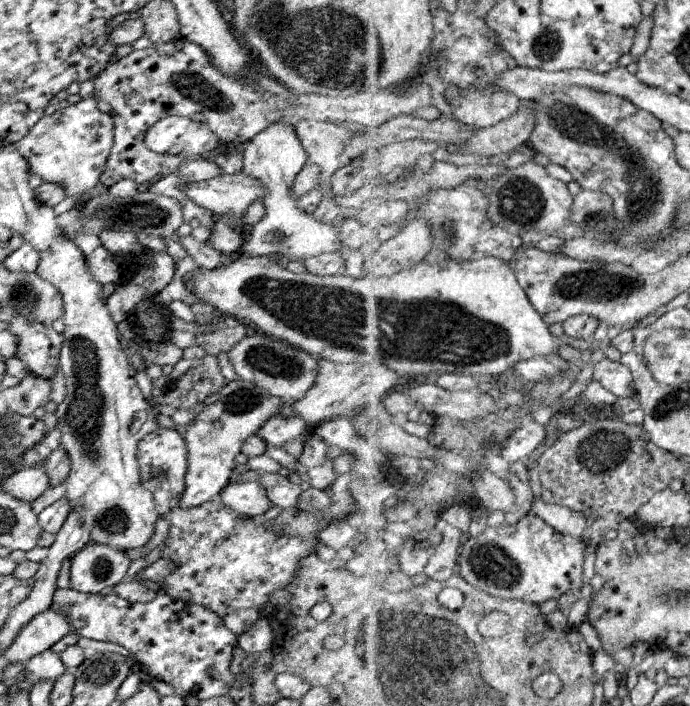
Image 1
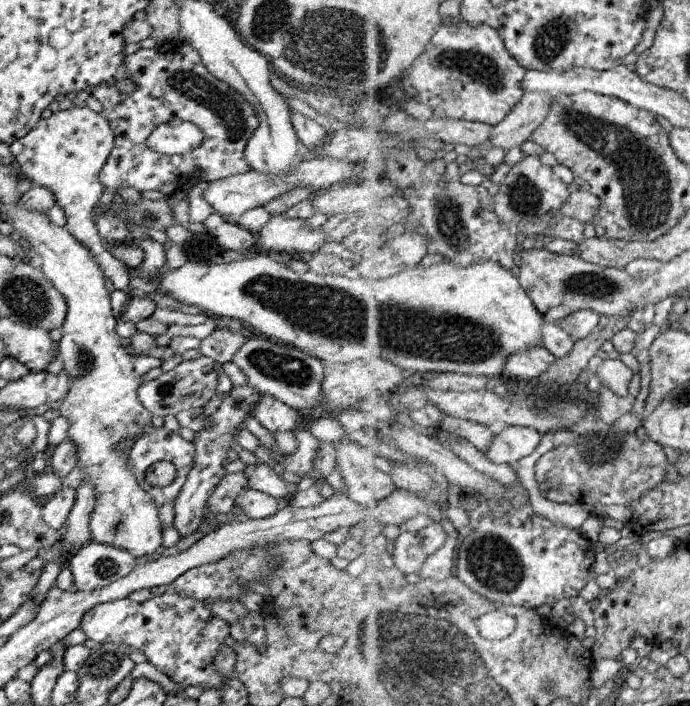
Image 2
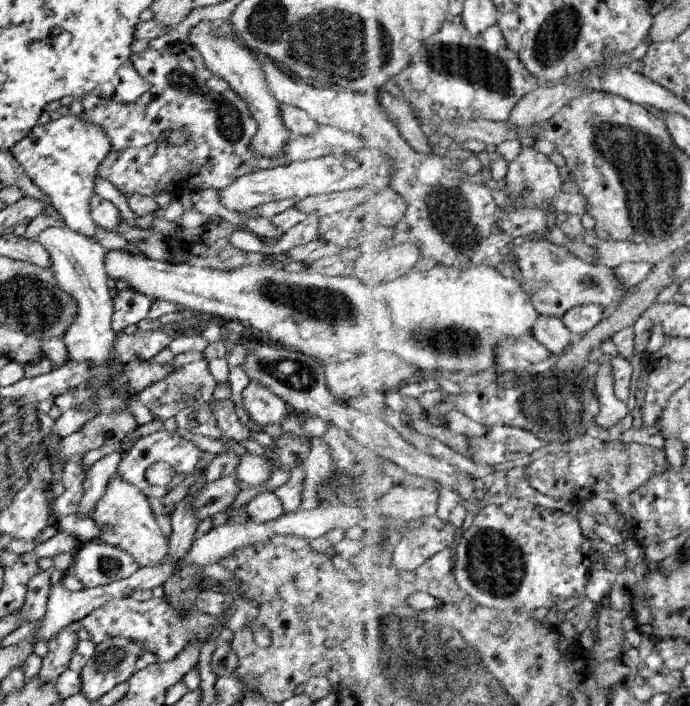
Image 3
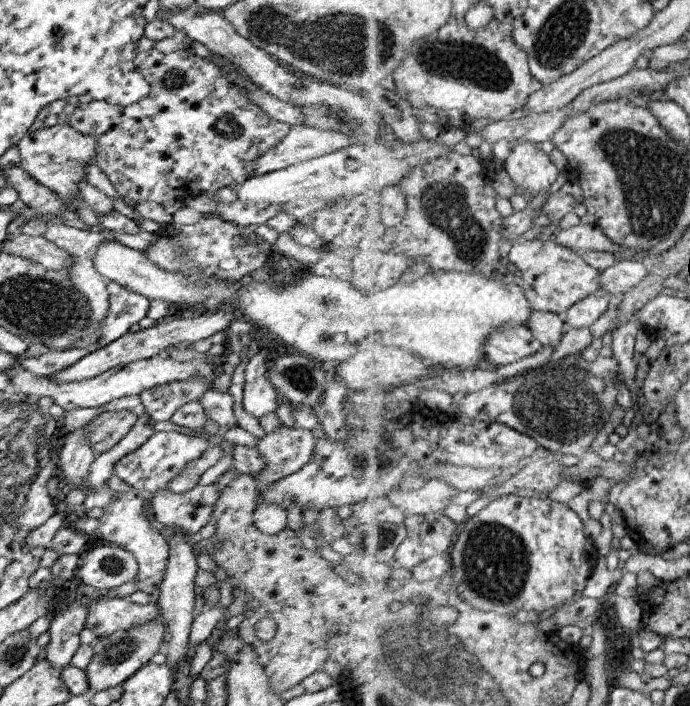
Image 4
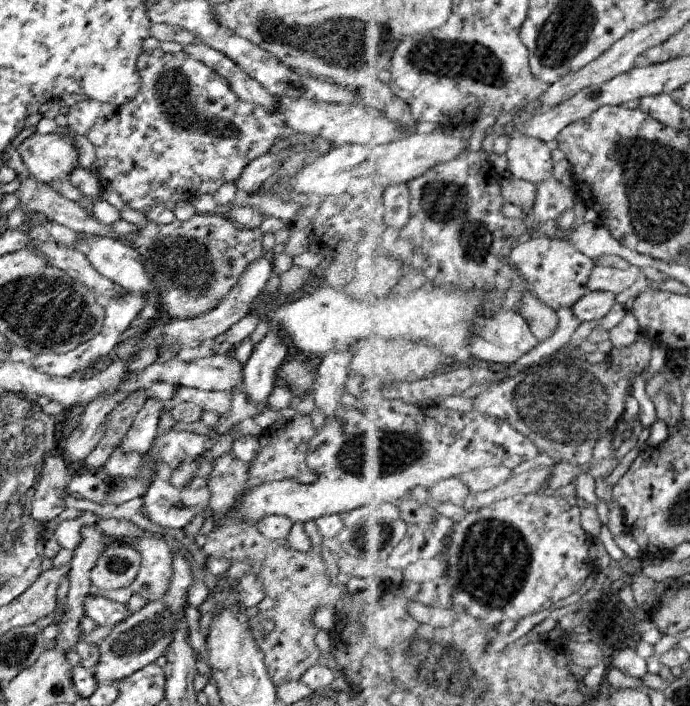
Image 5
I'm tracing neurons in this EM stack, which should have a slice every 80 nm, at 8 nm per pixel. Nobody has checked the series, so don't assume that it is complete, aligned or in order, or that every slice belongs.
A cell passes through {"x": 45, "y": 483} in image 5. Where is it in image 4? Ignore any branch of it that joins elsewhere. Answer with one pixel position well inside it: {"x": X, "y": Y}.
{"x": 39, "y": 506}

